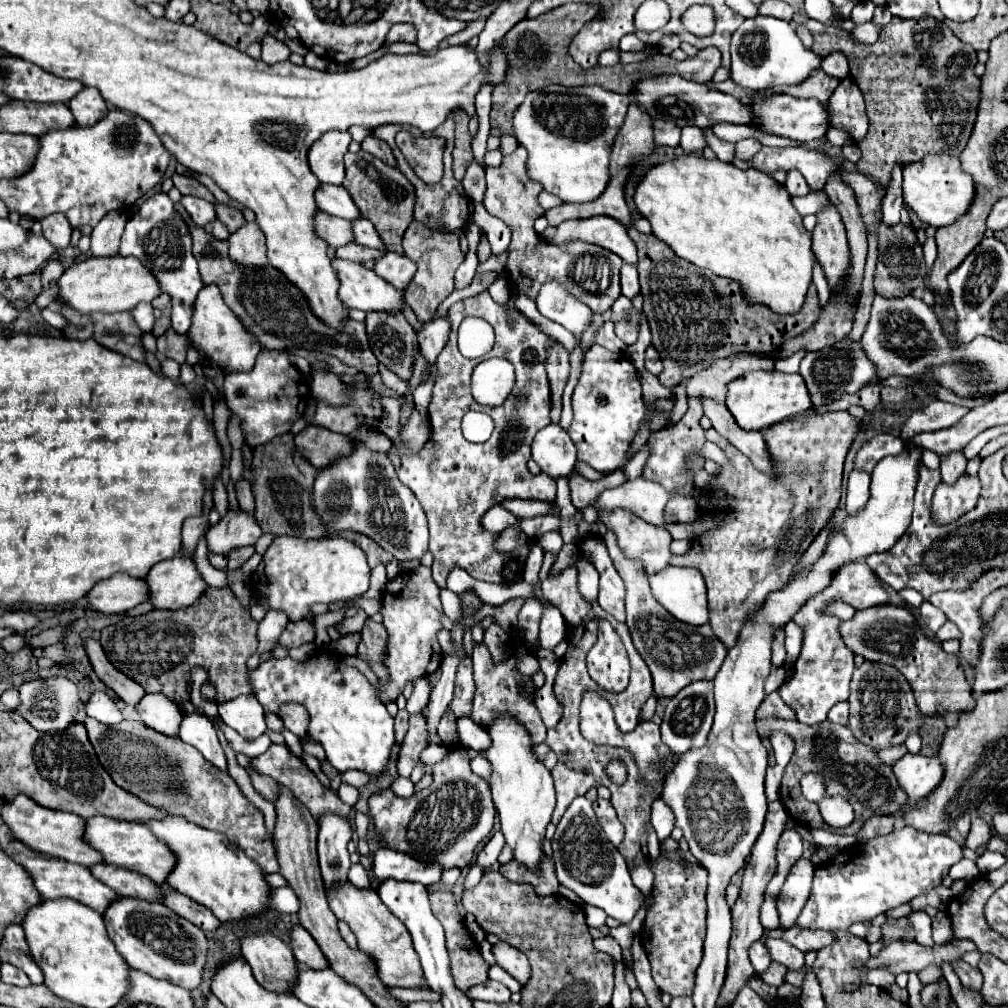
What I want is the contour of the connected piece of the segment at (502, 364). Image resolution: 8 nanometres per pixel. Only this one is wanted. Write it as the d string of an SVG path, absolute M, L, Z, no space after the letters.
M504 358L482 360L472 374L472 396L478 404L500 406L514 386L514 368Z

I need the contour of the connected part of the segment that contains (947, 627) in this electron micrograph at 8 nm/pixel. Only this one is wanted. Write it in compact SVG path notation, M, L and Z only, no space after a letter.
M946 622L946 624L936 632L936 636L938 636L940 642L944 642L944 640L948 640L948 638L960 638L960 632L958 632L958 628L956 628L952 622Z

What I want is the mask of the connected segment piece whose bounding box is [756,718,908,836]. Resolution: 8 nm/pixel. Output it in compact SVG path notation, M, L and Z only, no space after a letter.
M762 718L756 720L758 726L758 734L762 736L764 746L768 748L768 764L774 766L774 750L770 744L770 732L774 730L782 730L788 732L790 738L794 740L796 748L794 748L794 756L790 760L790 764L784 770L782 776L782 786L780 786L780 800L784 804L784 808L788 810L788 814L800 822L802 826L808 828L826 828L826 822L820 816L820 810L814 802L808 802L802 792L800 792L800 778L804 774L820 774L824 778L824 788L828 796L836 796L842 794L856 812L856 818L850 826L846 826L844 830L832 830L836 834L856 834L860 830L860 826L874 814L896 814L902 810L902 806L908 802L906 794L902 792L902 788L898 788L898 782L892 774L892 768L882 764L876 756L876 752L872 748L866 748L862 742L854 740L854 734L850 732L848 726L840 726L840 724L832 724L832 722L822 722L822 724L814 724L814 726L806 726L798 720L780 720L780 718Z

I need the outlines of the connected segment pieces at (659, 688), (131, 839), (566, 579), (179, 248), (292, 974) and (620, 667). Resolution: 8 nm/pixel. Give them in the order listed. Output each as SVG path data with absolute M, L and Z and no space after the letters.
M608 528L606 534L602 536L606 542L606 548L610 552L610 558L618 570L618 574L622 576L624 584L626 584L626 624L630 628L632 634L632 642L638 650L638 654L646 660L652 678L654 678L654 694L658 698L672 698L676 696L678 690L686 688L688 684L696 682L696 680L712 680L716 676L716 672L720 670L724 656L726 656L726 648L722 646L722 642L714 636L712 628L708 624L704 626L690 626L680 622L678 618L674 618L670 612L666 612L666 608L662 608L662 604L658 604L658 600L652 596L650 592L650 584L646 580L646 576L642 576L642 564L638 564L638 560L630 560L626 556L622 556L616 536L614 532Z
M94 816L86 820L86 830L84 830L84 840L102 854L106 864L122 866L128 870L134 870L142 876L148 876L156 884L162 884L166 880L166 872L174 868L174 854L162 840L156 840L156 836L140 822L122 822L106 816Z
M570 565L564 570L560 578L548 577L542 581L542 594L546 600L550 600L562 616L566 616L568 622L576 620L590 620L592 608L584 598L578 594L577 586L578 571L575 565Z
M158 192L142 202L140 210L128 220L124 228L120 254L138 258L144 264L144 268L148 268L154 274L160 292L166 292L172 298L172 328L178 334L186 334L190 328L194 300L204 284L198 272L196 258L192 254L192 236L188 224L184 222L182 214L176 210L168 194Z
M252 932L240 940L242 956L252 966L254 978L268 990L290 990L296 978L296 960L286 942L272 932Z
M600 622L600 640L588 652L588 672L608 692L622 692L628 686L630 664L620 636L610 622Z

